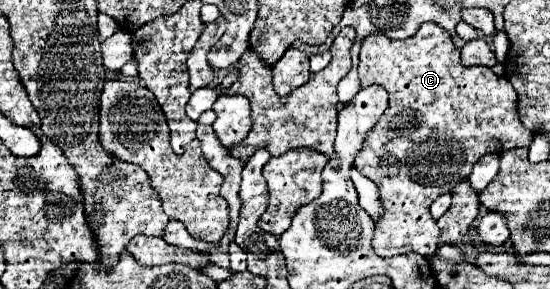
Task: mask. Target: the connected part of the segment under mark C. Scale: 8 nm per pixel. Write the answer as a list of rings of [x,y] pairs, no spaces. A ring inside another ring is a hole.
[[[425,23],[421,29],[405,39],[393,41],[375,33],[361,45],[359,78],[362,88],[372,84],[383,86],[389,93],[389,107],[369,133],[361,153],[355,159],[357,171],[377,183],[383,201],[383,217],[375,227],[373,249],[381,257],[419,253],[423,257],[435,255],[439,247],[439,227],[429,213],[431,203],[469,177],[473,165],[487,153],[503,153],[517,147],[529,147],[533,133],[523,127],[517,115],[517,93],[505,77],[497,77],[489,67],[465,67],[453,45],[451,35],[435,23]]]

